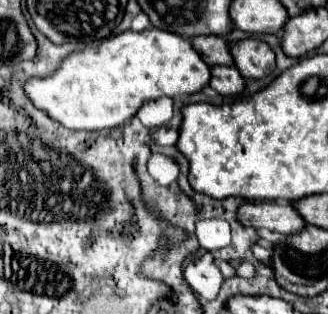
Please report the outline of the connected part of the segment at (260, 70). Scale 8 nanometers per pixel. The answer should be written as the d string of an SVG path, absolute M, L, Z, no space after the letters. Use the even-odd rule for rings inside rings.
M242 39L232 47L234 65L244 79L262 79L274 71L274 53L260 39Z

